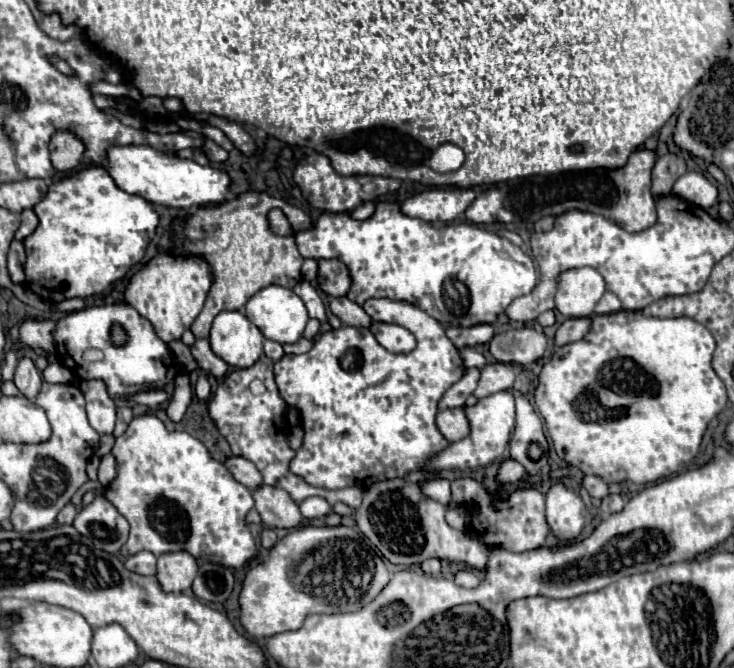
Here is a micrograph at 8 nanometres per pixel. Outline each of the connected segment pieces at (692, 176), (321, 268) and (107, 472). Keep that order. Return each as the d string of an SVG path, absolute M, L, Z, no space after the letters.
M686 172L676 180L672 194L708 210L718 202L718 188L700 172Z
M318 260L318 288L330 296L346 296L350 272L340 260Z
M106 454L106 456L102 458L100 470L98 470L98 480L100 480L100 484L106 488L106 486L114 480L114 476L116 476L116 460L114 460L112 454Z

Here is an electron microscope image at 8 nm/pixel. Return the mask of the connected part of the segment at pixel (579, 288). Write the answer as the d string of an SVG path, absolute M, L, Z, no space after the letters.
M594 268L566 270L560 276L556 292L556 308L566 318L588 318L596 302L606 292L604 278Z

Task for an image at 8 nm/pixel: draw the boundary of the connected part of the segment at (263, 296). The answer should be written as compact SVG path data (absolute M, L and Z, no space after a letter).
M266 286L262 288L260 292L256 292L248 304L244 306L244 312L246 312L246 318L256 324L260 328L260 332L268 338L268 340L274 340L274 342L280 342L280 344L294 344L302 338L302 332L306 328L306 322L308 322L308 312L306 312L306 306L302 302L300 296L296 296L290 288L284 288L284 286Z

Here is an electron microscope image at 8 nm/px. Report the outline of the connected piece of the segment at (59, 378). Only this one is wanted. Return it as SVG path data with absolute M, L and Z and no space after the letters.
M52 362L42 374L44 374L44 380L52 382L52 384L56 384L56 382L68 384L72 380L72 372L68 368L64 368L64 364L60 364L60 362Z

